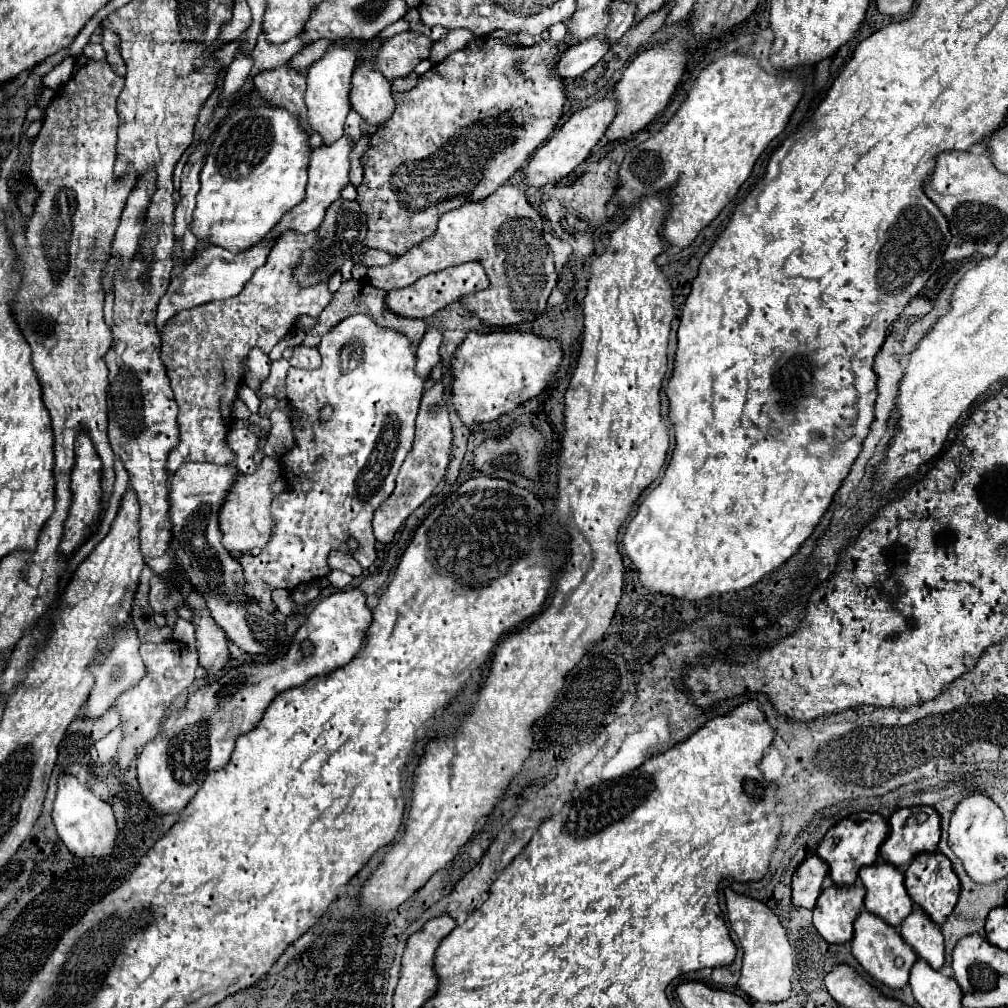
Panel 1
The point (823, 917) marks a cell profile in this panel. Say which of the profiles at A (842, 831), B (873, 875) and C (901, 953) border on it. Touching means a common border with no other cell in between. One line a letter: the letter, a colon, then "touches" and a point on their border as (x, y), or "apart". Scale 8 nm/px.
A: touches (843, 885)
B: touches (864, 895)
C: touches (853, 924)

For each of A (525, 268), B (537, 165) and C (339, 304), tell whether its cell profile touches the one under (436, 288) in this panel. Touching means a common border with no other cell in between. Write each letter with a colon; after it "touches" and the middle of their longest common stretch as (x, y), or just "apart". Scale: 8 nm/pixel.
A: touches (447, 268)
B: apart
C: touches (398, 314)

